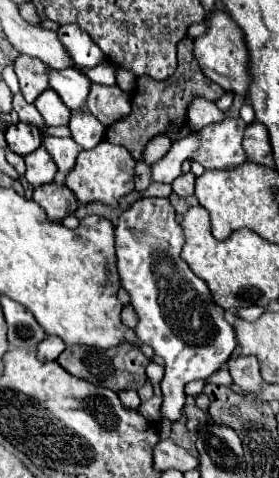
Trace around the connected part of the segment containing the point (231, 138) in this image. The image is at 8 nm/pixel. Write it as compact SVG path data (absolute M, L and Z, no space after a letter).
M225 118L219 124L205 126L199 132L201 148L193 154L193 160L199 160L207 170L231 170L247 162L241 148L245 128L247 124L241 118Z

